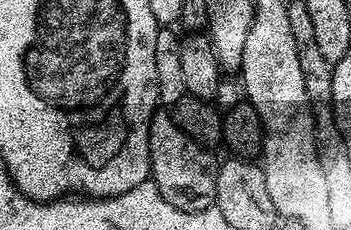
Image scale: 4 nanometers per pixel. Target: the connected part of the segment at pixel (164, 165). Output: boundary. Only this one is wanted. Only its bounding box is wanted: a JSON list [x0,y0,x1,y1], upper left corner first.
[149,110,217,211]

